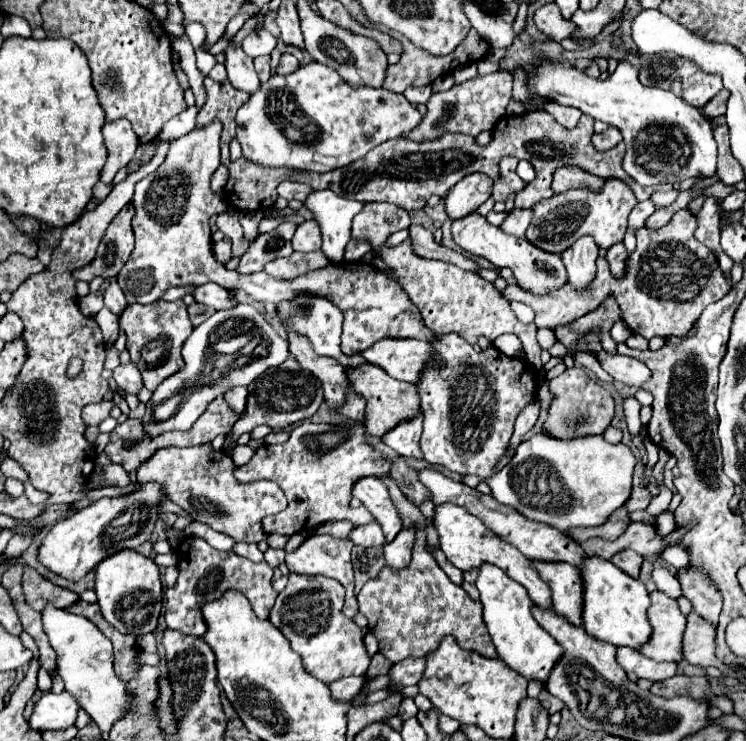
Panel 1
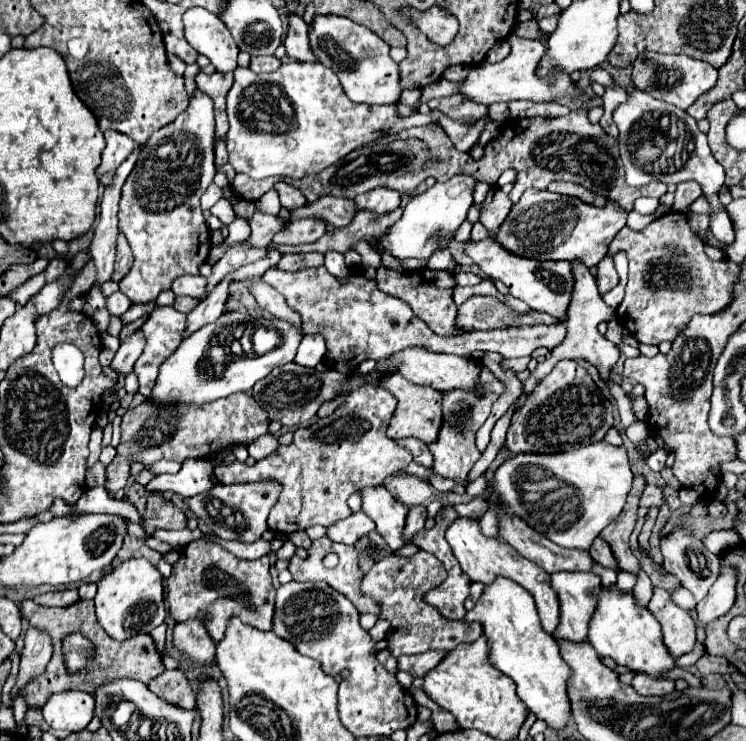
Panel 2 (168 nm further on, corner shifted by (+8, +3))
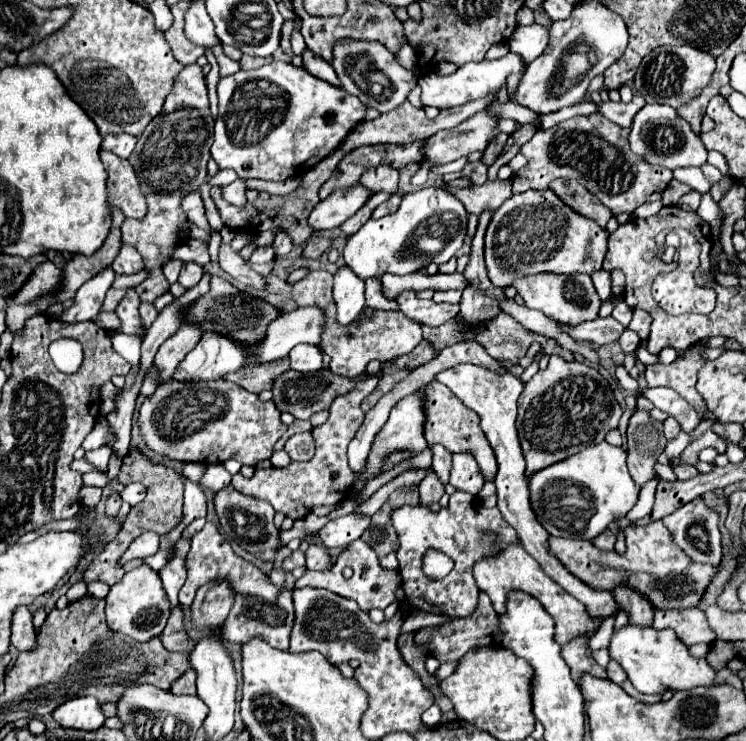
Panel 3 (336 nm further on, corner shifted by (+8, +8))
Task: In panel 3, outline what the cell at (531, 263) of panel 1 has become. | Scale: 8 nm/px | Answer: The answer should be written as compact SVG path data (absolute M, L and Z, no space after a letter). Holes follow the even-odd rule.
M537 274L537 276L527 276L521 280L515 280L513 286L521 294L527 308L539 310L545 316L549 316L561 324L567 324L567 326L577 326L585 320L595 320L599 314L599 308L601 308L599 294L595 292L595 286L593 286L589 274L577 274L577 276Z

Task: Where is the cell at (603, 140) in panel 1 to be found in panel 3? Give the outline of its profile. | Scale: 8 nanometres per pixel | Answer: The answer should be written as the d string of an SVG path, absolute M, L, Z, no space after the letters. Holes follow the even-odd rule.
M635 94L633 100L629 104L625 102L601 102L599 112L609 118L611 122L623 126L623 128L631 128L631 120L635 118L635 112L639 112L639 108L645 106L645 98L641 94Z

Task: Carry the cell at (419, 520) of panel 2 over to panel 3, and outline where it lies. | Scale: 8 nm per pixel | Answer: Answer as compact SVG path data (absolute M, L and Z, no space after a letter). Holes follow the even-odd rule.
M429 472L421 482L419 482L419 496L421 496L421 504L429 506L433 502L439 502L441 496L445 494L445 486L439 480L439 476L435 476L435 472Z

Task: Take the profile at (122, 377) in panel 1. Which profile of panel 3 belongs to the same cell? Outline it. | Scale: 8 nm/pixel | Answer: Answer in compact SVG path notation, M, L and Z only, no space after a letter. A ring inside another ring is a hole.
M141 302L141 306L139 306L139 314L141 314L141 320L143 320L143 324L149 328L151 324L153 324L153 320L157 318L157 310L155 310L155 306L153 304L147 304L147 302Z

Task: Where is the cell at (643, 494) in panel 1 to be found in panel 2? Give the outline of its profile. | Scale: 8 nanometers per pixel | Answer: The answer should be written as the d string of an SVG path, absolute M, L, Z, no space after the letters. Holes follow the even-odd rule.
M645 485L641 499L639 499L639 507L651 507L651 505L661 505L663 499L663 489L657 485Z

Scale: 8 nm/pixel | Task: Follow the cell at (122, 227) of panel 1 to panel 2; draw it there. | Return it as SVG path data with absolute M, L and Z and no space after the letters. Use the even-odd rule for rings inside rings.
M119 233L117 237L117 259L115 259L115 271L113 271L113 281L119 281L123 277L123 273L127 273L131 269L133 263L133 253L131 247L127 245L127 239Z

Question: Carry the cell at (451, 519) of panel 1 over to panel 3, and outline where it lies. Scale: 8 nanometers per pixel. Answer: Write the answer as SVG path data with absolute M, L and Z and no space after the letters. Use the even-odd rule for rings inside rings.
M509 546L505 552L501 552L499 556L495 558L487 558L487 560L481 560L475 564L473 568L475 572L475 580L477 580L477 586L481 592L485 592L491 602L493 602L493 608L495 612L501 616L501 612L507 612L505 610L505 604L507 604L507 596L511 592L525 592L533 598L537 598L541 602L541 606L551 614L551 618L555 620L557 624L557 642L563 646L567 642L571 642L575 636L593 636L595 634L595 624L593 624L593 618L587 614L585 606L575 600L571 594L563 592L563 588L559 588L559 584L555 584L541 568L539 568L539 562L535 562L521 546Z

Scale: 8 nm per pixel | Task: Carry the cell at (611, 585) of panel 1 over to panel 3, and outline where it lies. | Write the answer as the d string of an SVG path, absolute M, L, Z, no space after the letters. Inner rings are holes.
M627 624L613 632L611 658L617 660L633 686L643 694L665 694L667 690L687 690L697 686L713 686L717 672L707 664L705 658L695 658L689 654L687 646L675 636L673 630L655 630Z

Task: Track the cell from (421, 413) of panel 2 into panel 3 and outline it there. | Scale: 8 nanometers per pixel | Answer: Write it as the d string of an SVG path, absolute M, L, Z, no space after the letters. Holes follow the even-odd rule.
M431 382L429 386L425 386L425 408L427 408L425 438L427 438L429 446L443 444L451 452L467 452L467 454L471 454L477 460L485 480L493 482L495 472L497 472L497 460L495 460L495 454L491 452L491 444L487 444L487 438L483 436L483 430L479 426L479 416L475 416L475 412L465 408L453 396L453 392L445 384L439 384L439 382Z

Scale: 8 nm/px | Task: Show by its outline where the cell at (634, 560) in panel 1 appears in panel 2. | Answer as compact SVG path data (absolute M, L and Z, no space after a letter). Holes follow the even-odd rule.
M597 537L597 539L593 541L593 545L591 545L589 553L591 553L591 557L593 557L597 563L601 563L603 567L609 567L609 569L613 569L613 571L619 571L617 559L615 559L615 555L613 555L613 551L611 551L609 543L605 543L603 539L599 539L599 537Z

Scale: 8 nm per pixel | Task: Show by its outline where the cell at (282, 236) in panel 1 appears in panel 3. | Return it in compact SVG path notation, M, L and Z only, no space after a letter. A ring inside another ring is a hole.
M185 324L183 328L179 328L179 332L175 332L175 336L171 336L171 340L161 344L153 362L153 366L159 368L159 384L173 378L175 368L181 364L183 356L195 348L199 338L201 330L193 324Z

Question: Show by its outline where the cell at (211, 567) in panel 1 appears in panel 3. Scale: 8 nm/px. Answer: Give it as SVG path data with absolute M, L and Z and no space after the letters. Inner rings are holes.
M207 522L203 530L193 536L191 550L185 558L185 568L187 568L187 580L179 592L181 606L191 606L195 598L195 590L199 590L203 584L211 580L229 580L233 590L237 592L233 610L227 616L225 628L223 628L223 636L227 642L245 644L251 638L263 638L267 640L267 644L273 644L273 648L279 648L279 650L289 648L289 636L295 620L291 590L273 586L257 566L235 556L229 542L221 536L215 524Z

